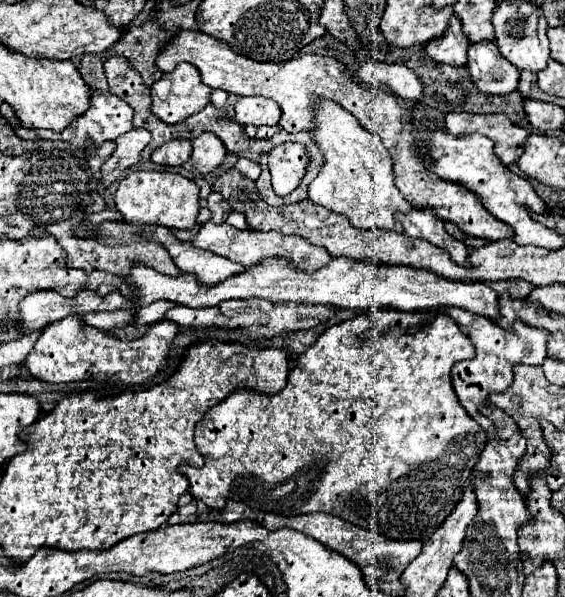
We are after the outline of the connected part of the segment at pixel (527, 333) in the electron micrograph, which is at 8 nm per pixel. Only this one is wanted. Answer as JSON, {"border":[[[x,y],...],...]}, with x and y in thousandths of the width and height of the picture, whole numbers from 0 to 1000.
{"border":[[[770,519],[770,523],[784,523],[784,526],[798,529],[805,536],[805,543],[816,546],[819,556],[834,566],[834,573],[841,580],[841,600],[812,606],[798,620],[802,653],[805,653],[816,680],[834,697],[841,697],[844,680],[855,680],[862,673],[869,657],[894,657],[904,647],[908,610],[926,606],[926,610],[940,610],[940,613],[958,613],[968,596],[968,586],[965,586],[968,553],[940,549],[926,539],[912,539],[904,553],[894,553],[894,549],[873,543],[865,533],[848,533],[844,526],[834,526],[827,519]]]}

